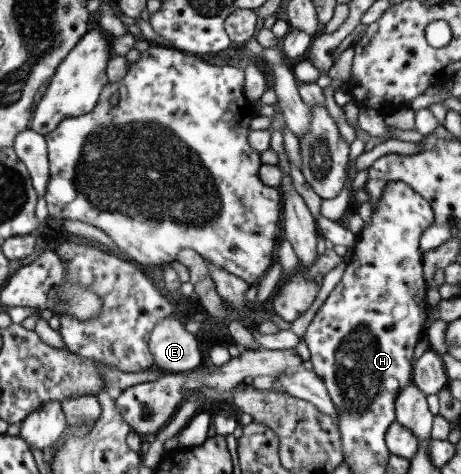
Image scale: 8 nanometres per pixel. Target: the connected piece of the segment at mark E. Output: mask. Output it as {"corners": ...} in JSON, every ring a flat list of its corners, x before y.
{"corners":[[173,313,151,329,148,349,163,373,186,373,204,363,194,334,183,329]]}

